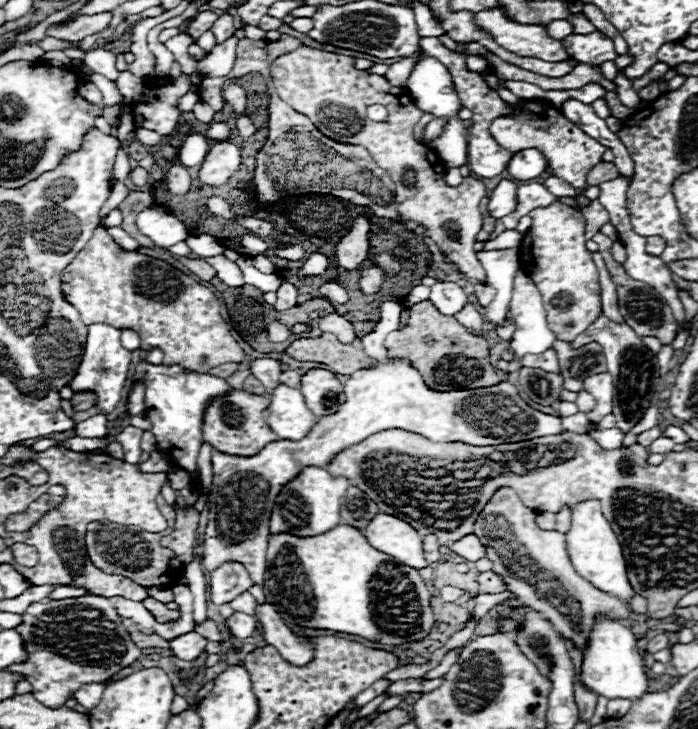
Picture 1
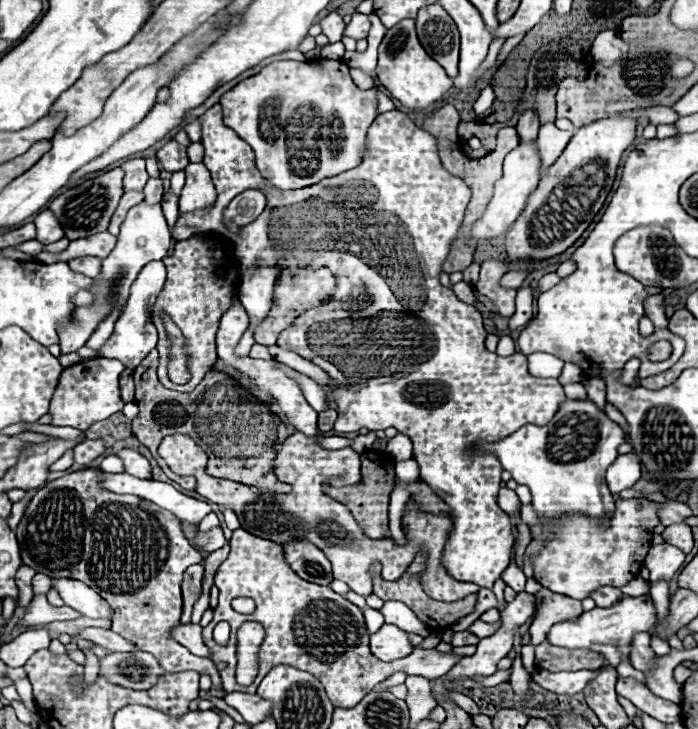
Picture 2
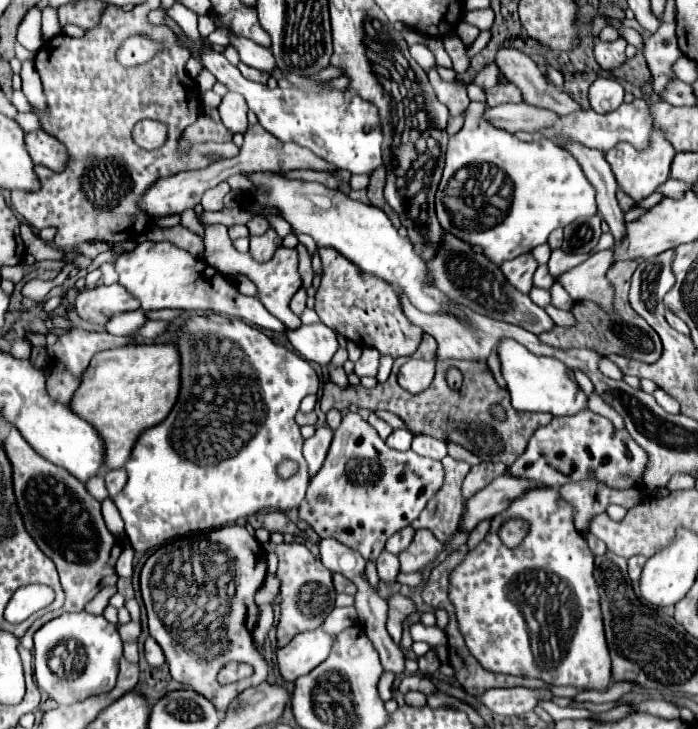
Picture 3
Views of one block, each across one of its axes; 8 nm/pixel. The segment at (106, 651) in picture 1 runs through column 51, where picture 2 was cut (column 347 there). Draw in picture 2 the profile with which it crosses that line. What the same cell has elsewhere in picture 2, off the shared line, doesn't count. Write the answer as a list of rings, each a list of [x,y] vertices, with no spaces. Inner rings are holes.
[[[242,528],[234,530],[230,538],[230,554],[220,564],[216,576],[216,586],[220,590],[220,604],[214,610],[214,620],[202,630],[204,644],[210,648],[214,662],[228,662],[224,670],[220,670],[220,678],[226,692],[246,692],[256,694],[258,684],[262,678],[276,668],[278,664],[290,664],[298,670],[314,674],[322,684],[324,690],[334,706],[352,708],[356,706],[378,682],[386,680],[398,670],[404,670],[408,676],[424,676],[434,680],[444,676],[462,660],[454,652],[438,652],[438,650],[420,650],[416,648],[410,656],[394,662],[380,662],[370,656],[368,648],[368,632],[364,626],[362,610],[350,604],[346,598],[338,596],[334,590],[318,584],[310,584],[296,576],[296,572],[286,564],[284,548],[272,540],[258,538]],[[238,596],[248,596],[256,602],[256,610],[252,614],[238,614],[232,610],[230,602]],[[218,622],[228,622],[232,626],[232,634],[226,648],[220,648],[214,638],[212,630]],[[244,622],[260,622],[266,630],[264,642],[258,650],[258,676],[250,686],[236,684],[236,630]]]

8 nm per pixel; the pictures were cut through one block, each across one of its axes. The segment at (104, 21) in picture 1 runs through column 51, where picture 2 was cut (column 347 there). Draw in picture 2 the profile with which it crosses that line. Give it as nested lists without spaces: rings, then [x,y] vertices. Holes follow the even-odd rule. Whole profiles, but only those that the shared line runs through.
[[[352,14],[352,22],[346,26],[344,36],[350,36],[354,40],[362,40],[368,38],[370,32],[370,20],[364,14]]]

